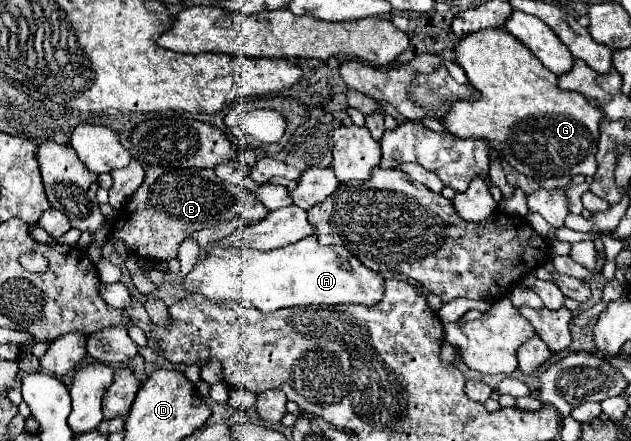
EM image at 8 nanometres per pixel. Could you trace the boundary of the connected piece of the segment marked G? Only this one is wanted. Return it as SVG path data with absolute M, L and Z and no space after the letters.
M503 28L481 30L465 36L459 46L455 46L457 64L465 70L471 86L481 92L477 102L455 102L451 112L443 118L445 128L457 138L483 138L493 146L519 174L551 180L563 176L593 176L597 172L595 154L599 144L599 124L605 118L603 112L589 104L585 96L577 92L567 92L557 86L557 76L545 68L515 36Z

